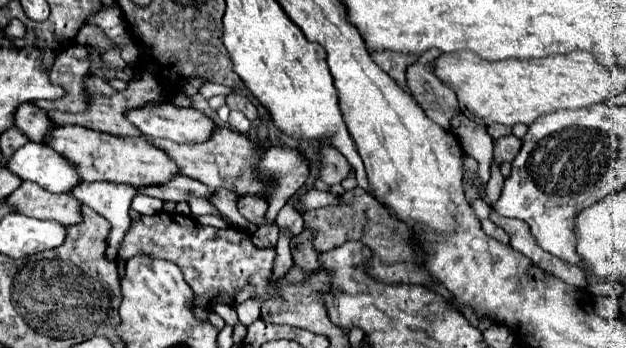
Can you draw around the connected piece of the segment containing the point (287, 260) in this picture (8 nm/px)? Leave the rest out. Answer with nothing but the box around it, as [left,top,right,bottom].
[272,232,292,282]

